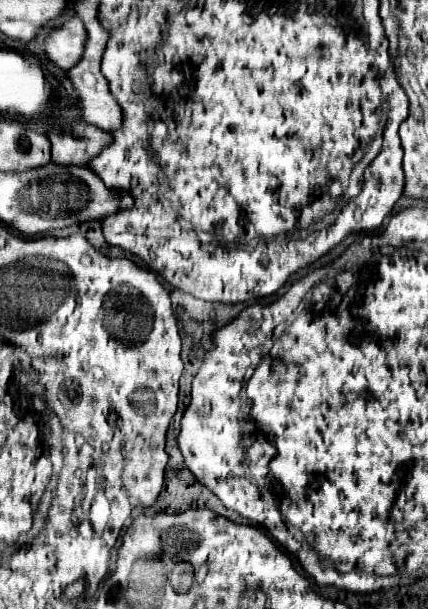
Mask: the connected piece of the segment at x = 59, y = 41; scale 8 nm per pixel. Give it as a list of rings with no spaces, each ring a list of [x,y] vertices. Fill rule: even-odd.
[[[75,16],[55,24],[45,40],[47,58],[61,70],[69,70],[81,58],[85,46],[83,22]]]

